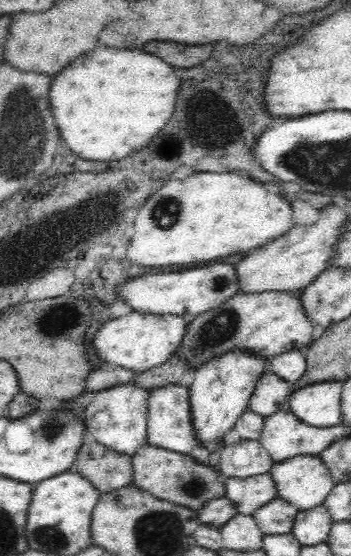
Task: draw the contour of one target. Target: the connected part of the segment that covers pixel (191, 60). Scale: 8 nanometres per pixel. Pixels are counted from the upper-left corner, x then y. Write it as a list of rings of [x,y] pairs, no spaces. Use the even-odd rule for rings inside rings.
[[[150,41],[142,47],[142,51],[158,55],[164,63],[170,63],[172,67],[194,67],[202,61],[206,61],[214,45],[202,45],[202,47],[190,47],[182,43],[162,43],[162,41]]]

